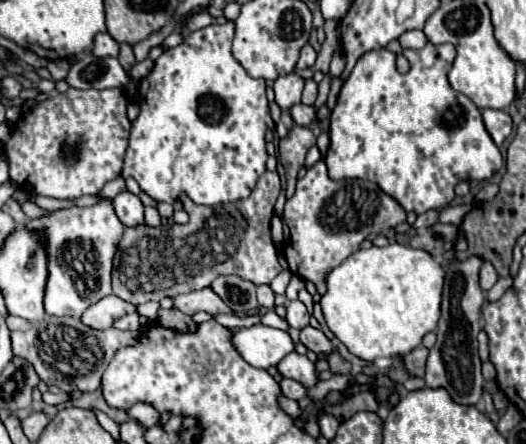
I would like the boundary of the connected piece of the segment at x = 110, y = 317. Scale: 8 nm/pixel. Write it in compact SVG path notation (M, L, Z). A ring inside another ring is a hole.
M110 294L106 298L102 298L100 302L96 302L94 306L90 306L84 314L82 314L82 322L94 330L106 330L112 328L112 324L122 318L124 314L136 312L136 306L128 304L124 300L120 300L118 296Z

